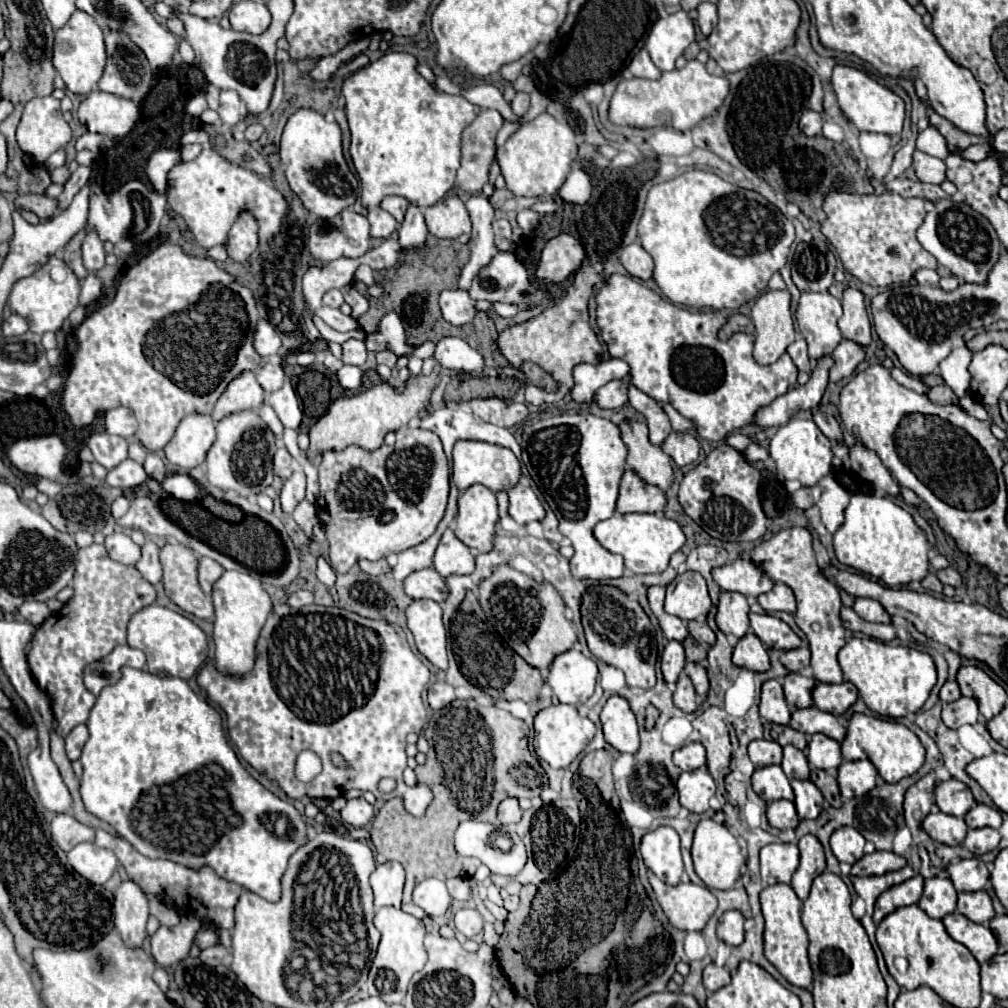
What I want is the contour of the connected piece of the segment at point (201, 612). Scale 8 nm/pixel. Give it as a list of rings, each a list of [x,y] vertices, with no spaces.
[[[166,544],[160,550],[160,562],[164,568],[162,584],[166,584],[166,596],[188,614],[194,614],[202,620],[212,620],[214,606],[210,596],[206,596],[198,584],[196,556],[190,554],[186,546]]]

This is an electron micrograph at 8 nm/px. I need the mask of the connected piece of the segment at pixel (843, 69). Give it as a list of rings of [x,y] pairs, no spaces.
[[[836,64],[832,72],[832,84],[836,90],[838,104],[846,118],[858,128],[858,130],[868,130],[868,132],[882,132],[888,136],[896,136],[902,132],[902,122],[906,114],[906,104],[904,100],[892,92],[890,88],[878,84],[874,78],[870,78],[866,72],[856,70],[852,66]]]

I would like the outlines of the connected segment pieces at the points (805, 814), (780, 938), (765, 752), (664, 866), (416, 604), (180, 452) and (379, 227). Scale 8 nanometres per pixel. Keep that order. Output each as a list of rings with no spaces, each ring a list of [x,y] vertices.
[[[792,780],[792,790],[796,794],[796,812],[800,818],[816,818],[822,810],[822,792],[810,780]]]
[[[774,884],[766,886],[760,892],[760,906],[764,916],[764,952],[766,958],[774,964],[774,968],[794,986],[808,988],[812,984],[812,970],[808,962],[808,936],[804,926],[800,924],[800,906],[802,902],[794,894],[794,890],[788,884]]]
[[[764,738],[752,740],[748,744],[748,754],[750,754],[750,760],[756,768],[782,762],[782,746],[778,742],[764,740]]]
[[[658,826],[656,830],[644,834],[640,842],[640,852],[644,864],[666,884],[678,884],[684,874],[684,864],[680,856],[678,832],[670,826]]]
[[[414,600],[406,608],[408,630],[414,634],[416,648],[434,666],[446,670],[446,630],[442,624],[442,608],[434,600]]]
[[[190,414],[178,424],[164,454],[176,466],[194,468],[204,462],[214,436],[214,420],[208,414]]]
[[[374,206],[368,210],[368,220],[370,220],[370,234],[380,240],[390,238],[390,234],[398,228],[398,222],[394,220],[394,216],[390,216],[380,206]]]

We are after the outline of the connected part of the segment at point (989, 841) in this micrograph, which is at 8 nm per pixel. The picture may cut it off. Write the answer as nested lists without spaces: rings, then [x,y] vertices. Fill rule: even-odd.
[[[970,828],[966,838],[964,838],[964,846],[974,854],[980,856],[988,850],[994,850],[1000,842],[1000,834],[994,828]]]

